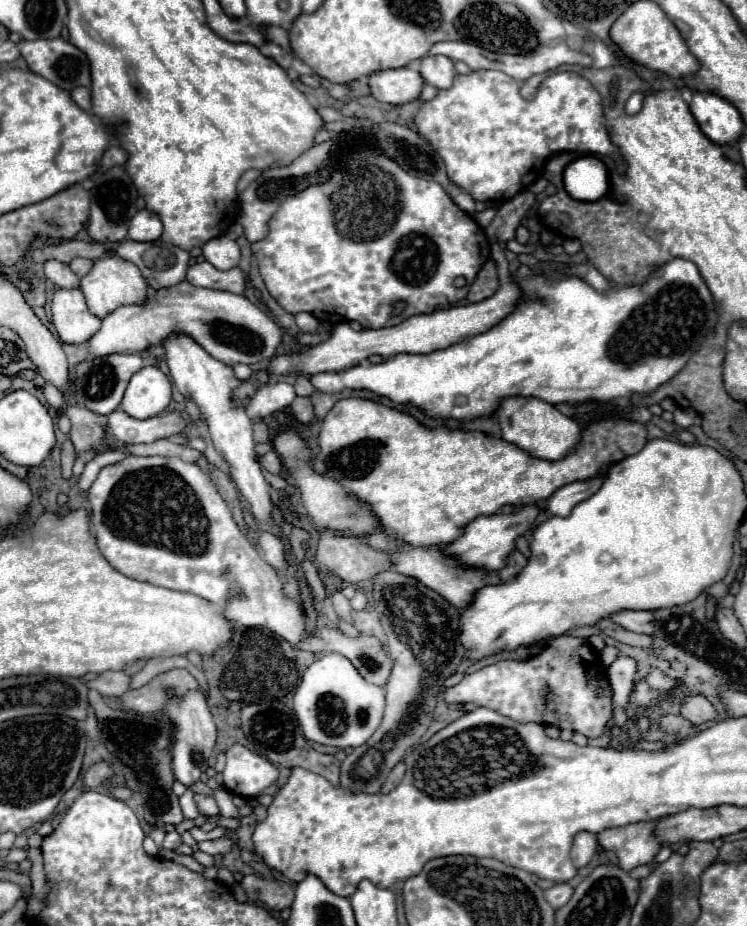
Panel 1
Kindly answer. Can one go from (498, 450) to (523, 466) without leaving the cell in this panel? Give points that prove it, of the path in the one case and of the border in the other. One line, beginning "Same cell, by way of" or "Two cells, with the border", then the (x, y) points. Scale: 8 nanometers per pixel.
Same cell, by way of (504, 447)

